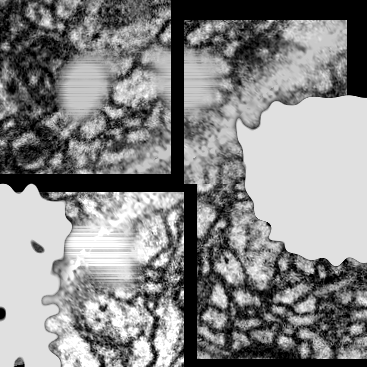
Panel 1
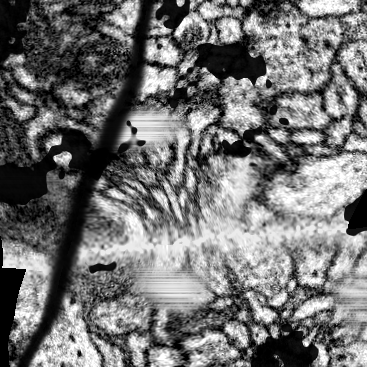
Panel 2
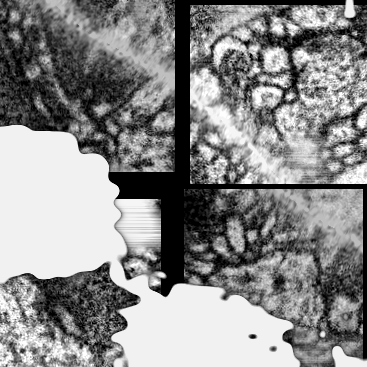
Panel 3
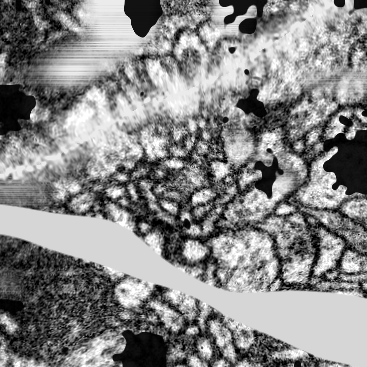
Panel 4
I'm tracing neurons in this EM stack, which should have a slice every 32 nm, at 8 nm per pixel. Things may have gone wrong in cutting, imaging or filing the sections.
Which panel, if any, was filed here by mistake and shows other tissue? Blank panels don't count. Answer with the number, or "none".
none

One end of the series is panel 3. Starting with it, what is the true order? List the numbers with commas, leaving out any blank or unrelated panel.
3, 2, 4, 1

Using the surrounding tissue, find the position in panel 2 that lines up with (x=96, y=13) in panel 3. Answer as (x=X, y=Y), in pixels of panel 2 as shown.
(x=101, y=6)

